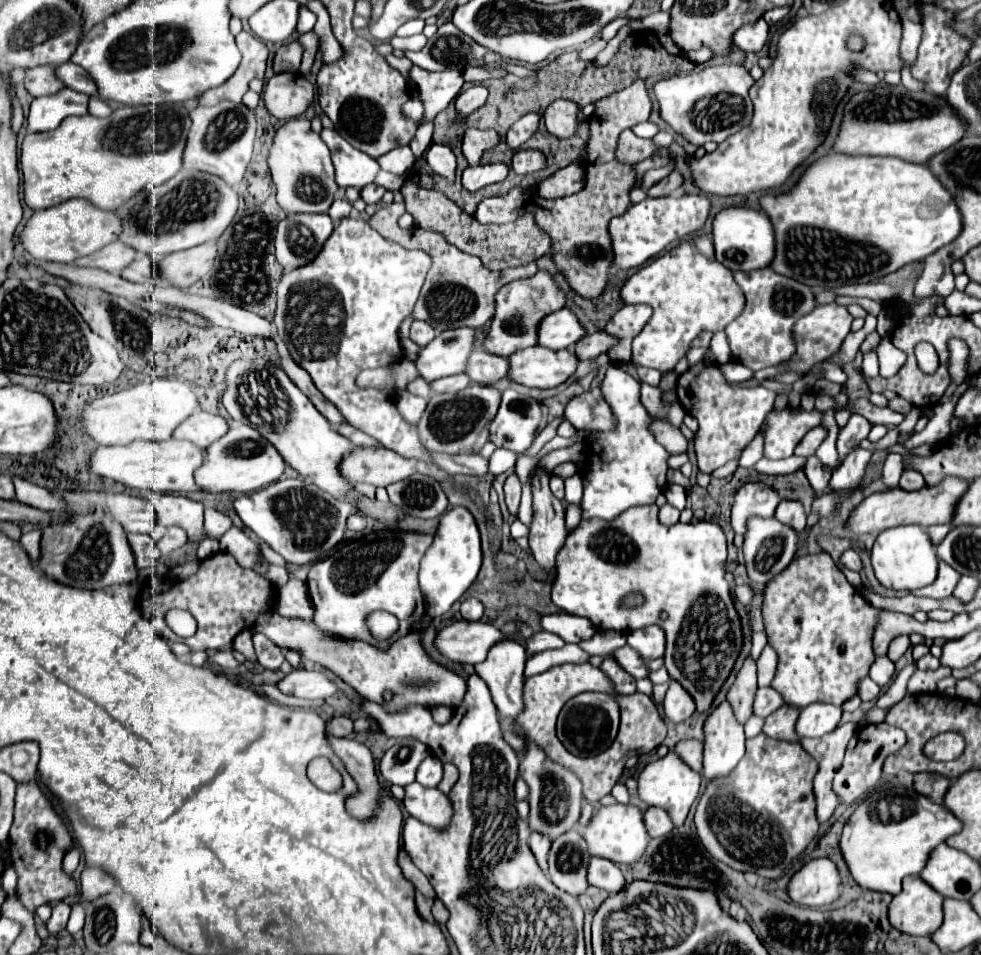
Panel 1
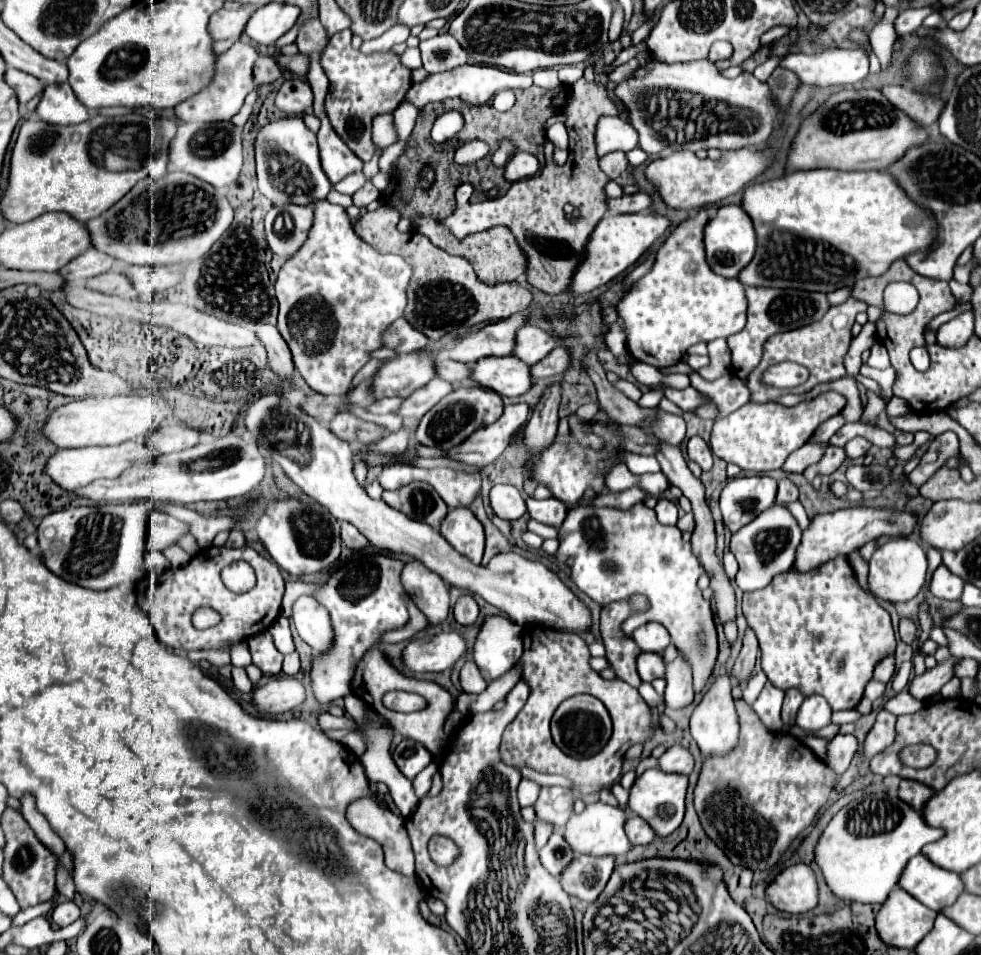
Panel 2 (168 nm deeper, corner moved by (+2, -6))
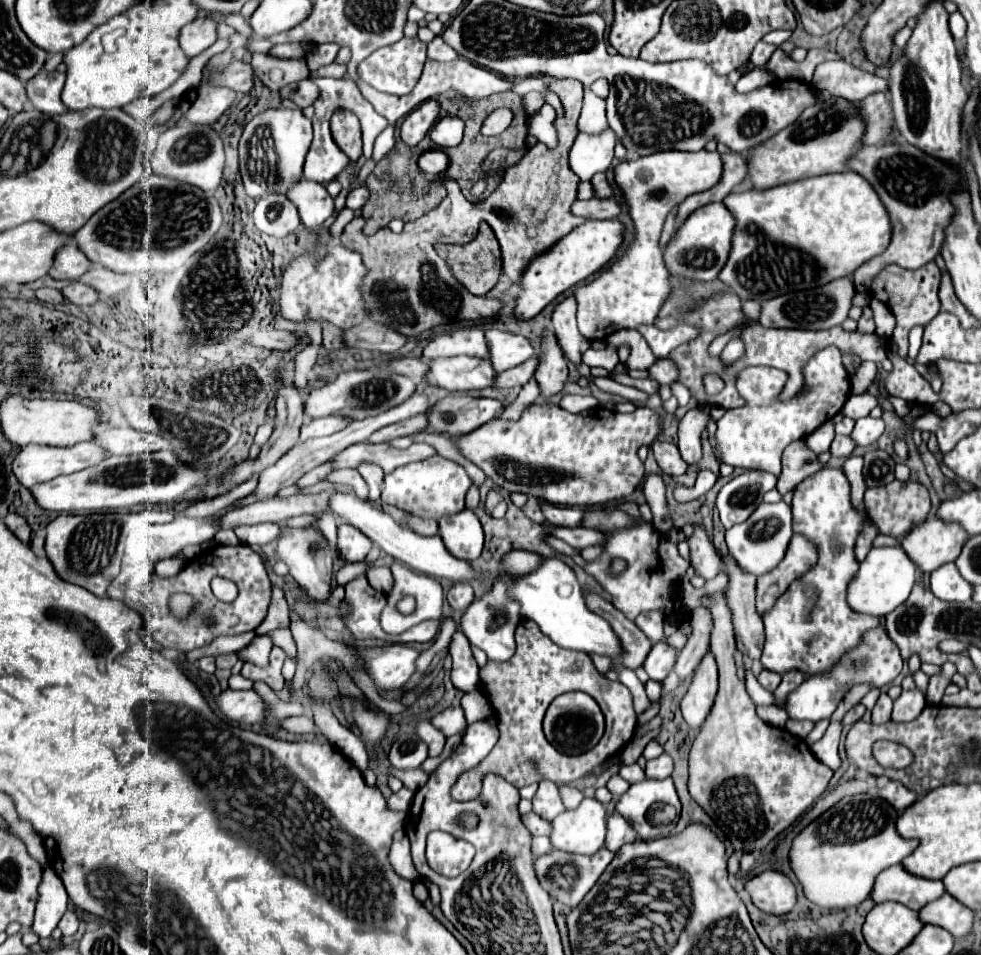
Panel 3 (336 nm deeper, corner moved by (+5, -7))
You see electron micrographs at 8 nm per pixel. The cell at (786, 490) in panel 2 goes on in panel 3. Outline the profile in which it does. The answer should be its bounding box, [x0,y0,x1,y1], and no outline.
[777,439,825,495]

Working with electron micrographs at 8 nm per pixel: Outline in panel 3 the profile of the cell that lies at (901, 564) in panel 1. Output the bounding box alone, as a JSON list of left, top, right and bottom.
[847,547,917,617]

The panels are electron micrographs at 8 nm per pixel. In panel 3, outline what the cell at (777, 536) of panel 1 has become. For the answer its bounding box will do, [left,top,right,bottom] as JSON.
[727,501,793,577]

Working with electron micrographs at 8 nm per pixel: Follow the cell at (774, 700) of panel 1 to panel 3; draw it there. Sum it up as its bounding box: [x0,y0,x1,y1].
[757,669,781,691]

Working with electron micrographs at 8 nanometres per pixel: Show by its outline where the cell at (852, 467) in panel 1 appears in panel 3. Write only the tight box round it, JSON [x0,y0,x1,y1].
[851,417,883,447]

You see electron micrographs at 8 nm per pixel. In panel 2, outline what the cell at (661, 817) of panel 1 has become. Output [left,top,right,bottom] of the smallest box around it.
[626,816,656,844]

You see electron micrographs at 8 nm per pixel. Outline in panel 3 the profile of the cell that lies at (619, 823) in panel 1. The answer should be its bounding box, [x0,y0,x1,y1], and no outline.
[551,799,605,853]

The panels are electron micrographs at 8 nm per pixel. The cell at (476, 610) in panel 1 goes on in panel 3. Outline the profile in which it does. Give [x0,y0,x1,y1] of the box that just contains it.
[447,583,473,611]

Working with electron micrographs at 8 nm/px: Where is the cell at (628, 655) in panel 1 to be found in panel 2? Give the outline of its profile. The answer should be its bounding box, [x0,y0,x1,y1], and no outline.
[636,652,664,682]

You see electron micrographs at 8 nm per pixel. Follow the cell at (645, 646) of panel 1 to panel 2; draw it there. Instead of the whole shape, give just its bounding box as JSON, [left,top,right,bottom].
[632,622,670,654]

